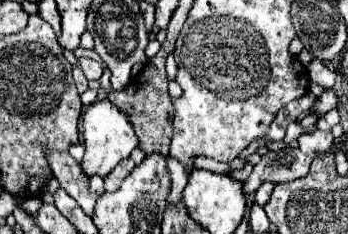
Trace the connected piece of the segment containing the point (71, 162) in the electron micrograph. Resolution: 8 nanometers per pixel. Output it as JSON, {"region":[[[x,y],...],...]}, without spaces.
{"region":[[[51,151],[51,155],[47,155],[49,163],[51,163],[51,171],[57,177],[59,185],[83,207],[83,211],[87,215],[93,215],[95,211],[95,203],[101,197],[99,193],[93,193],[89,189],[89,177],[83,173],[81,165],[65,151]]]}

